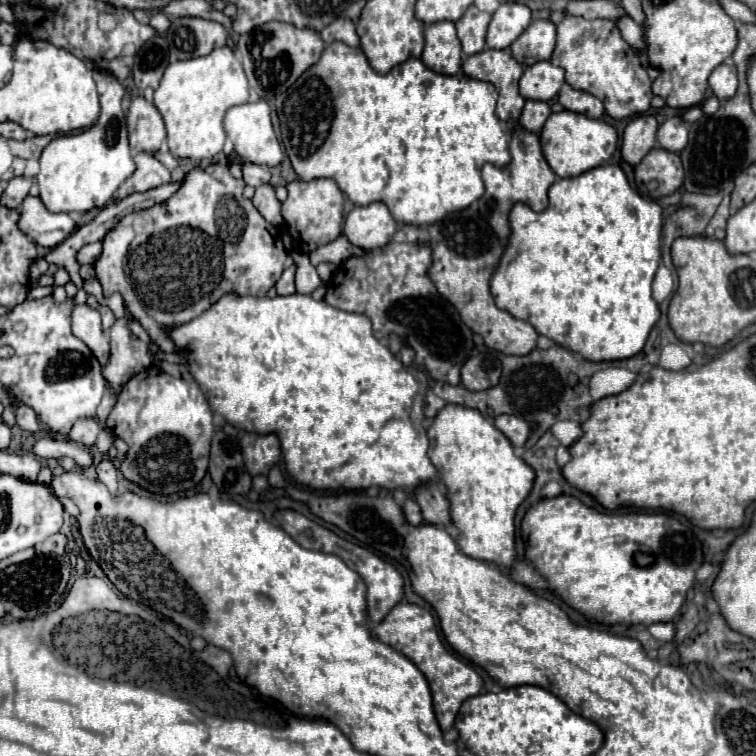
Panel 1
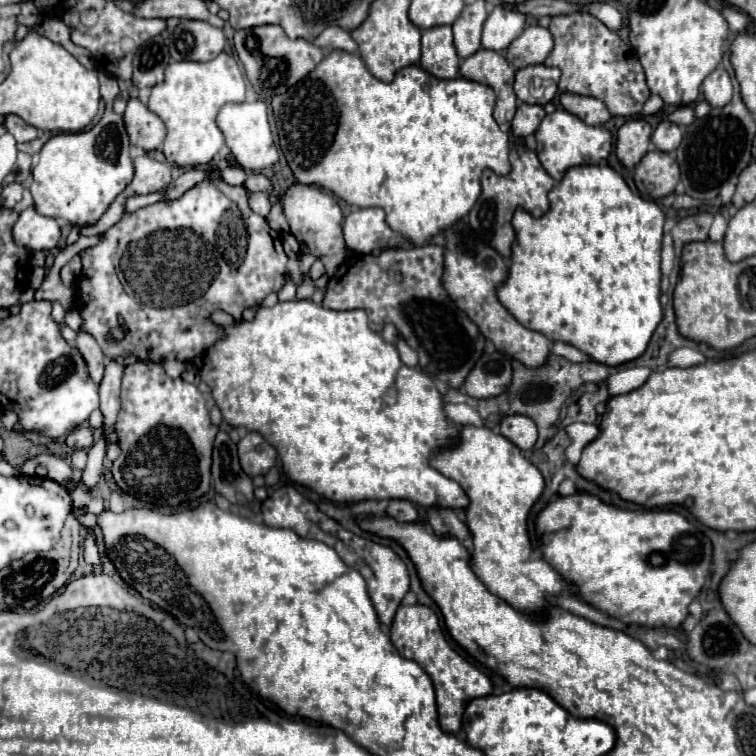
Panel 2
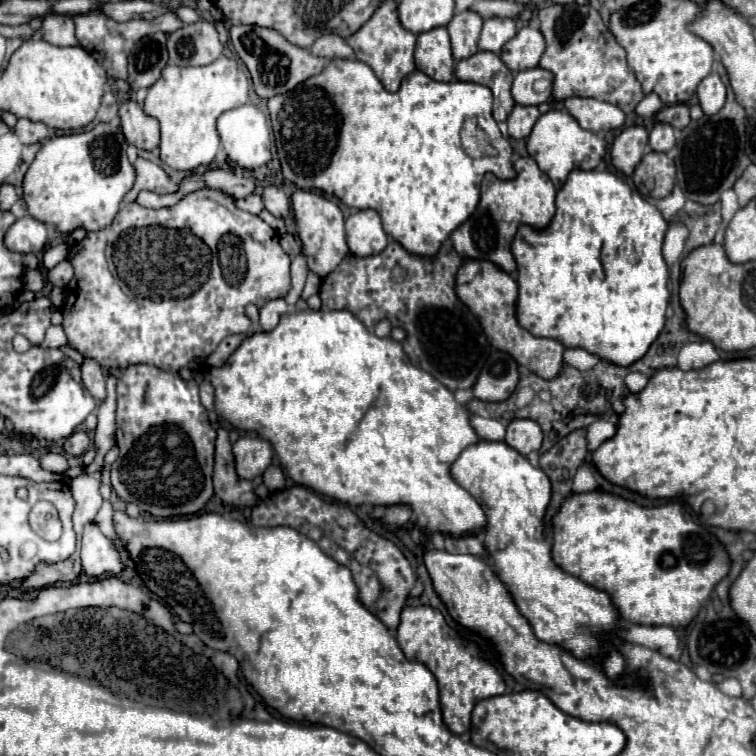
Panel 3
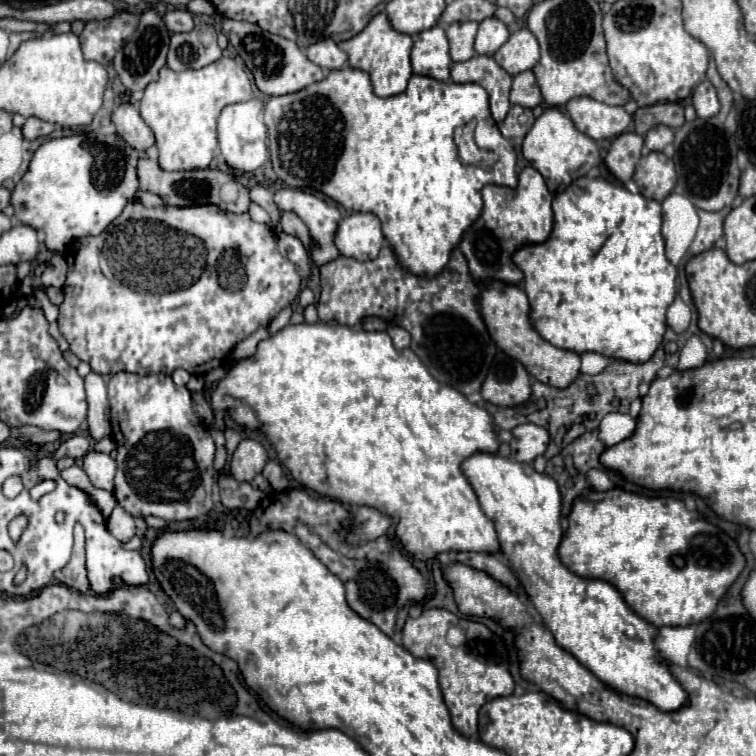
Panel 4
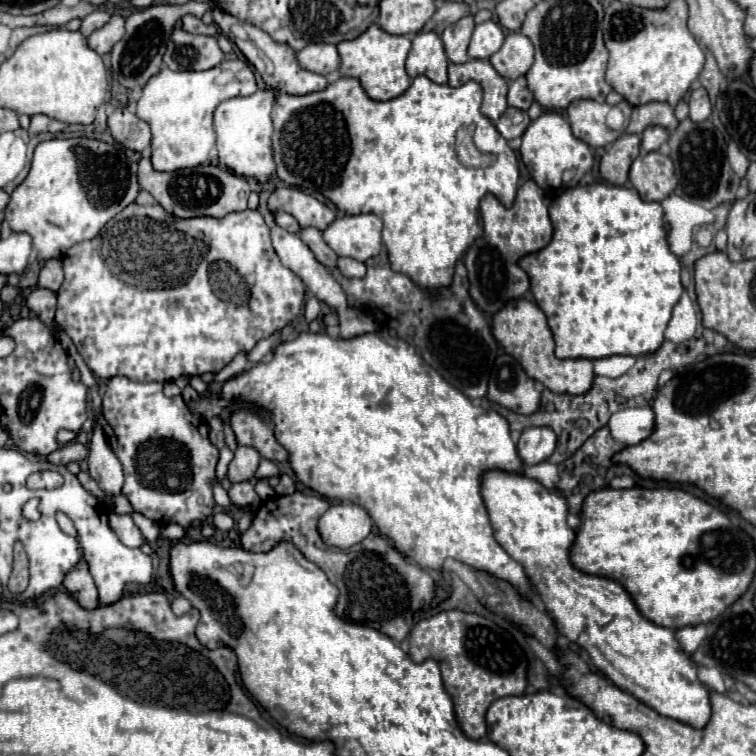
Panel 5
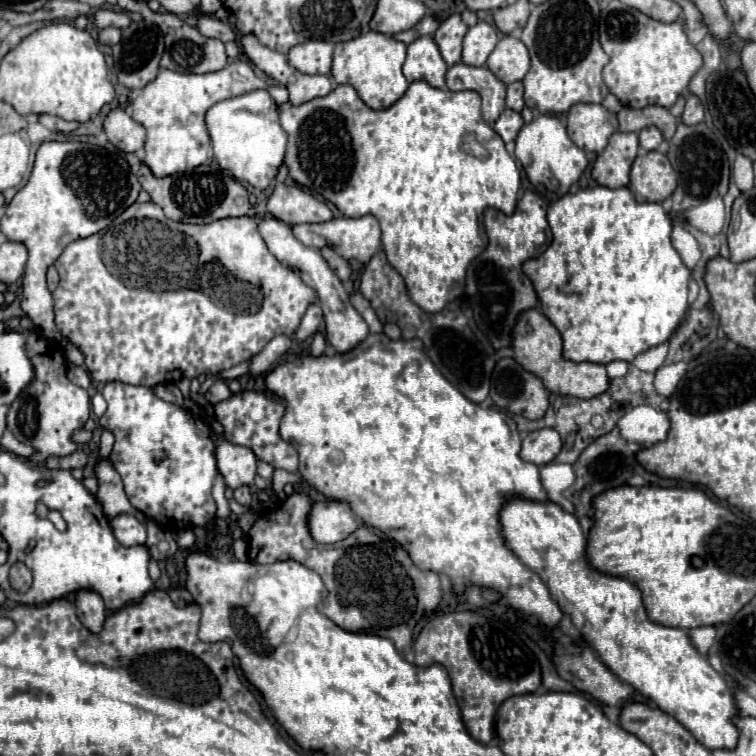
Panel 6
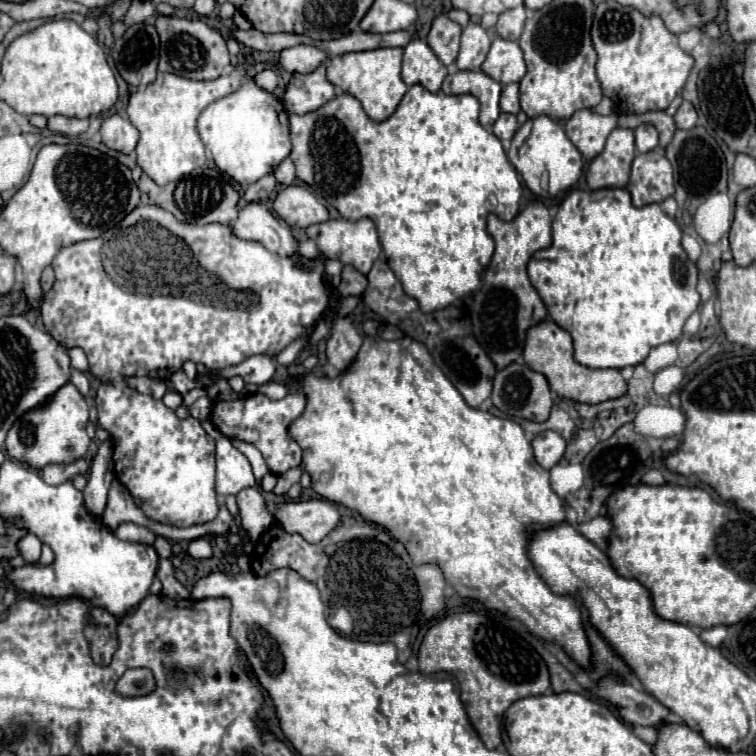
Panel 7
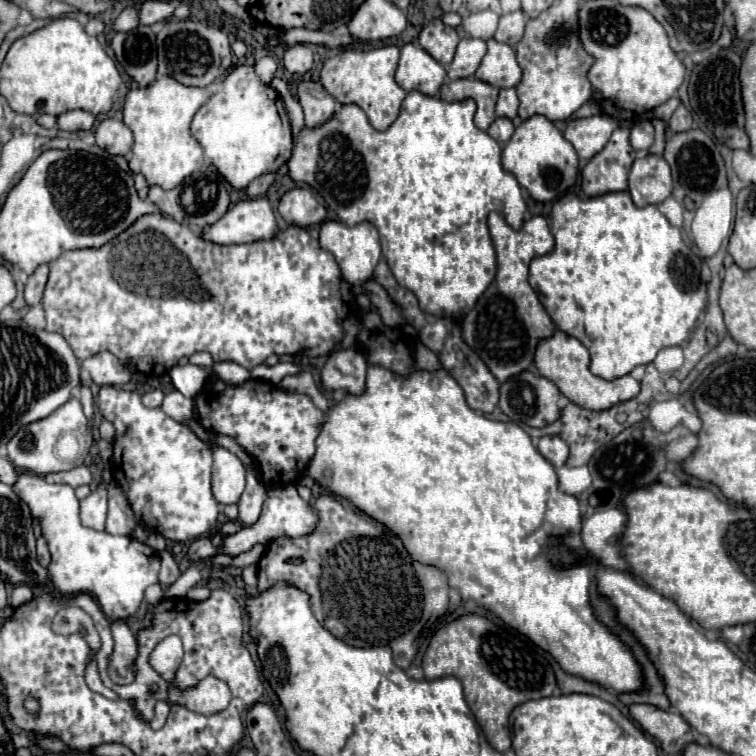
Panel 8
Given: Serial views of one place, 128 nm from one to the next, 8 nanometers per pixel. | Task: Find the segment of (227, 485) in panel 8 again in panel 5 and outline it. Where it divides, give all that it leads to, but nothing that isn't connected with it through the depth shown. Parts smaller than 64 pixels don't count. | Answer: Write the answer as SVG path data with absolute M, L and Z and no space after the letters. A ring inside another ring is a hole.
M238 446L238 450L234 452L234 458L228 466L228 480L232 484L236 482L246 482L254 476L256 468L260 464L260 454L256 452L256 448L250 446Z

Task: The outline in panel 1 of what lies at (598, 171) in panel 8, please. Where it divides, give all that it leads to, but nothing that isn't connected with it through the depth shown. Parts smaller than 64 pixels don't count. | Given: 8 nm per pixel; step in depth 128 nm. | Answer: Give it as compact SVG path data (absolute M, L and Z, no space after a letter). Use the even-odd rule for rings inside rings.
M654 116L634 118L622 134L622 158L628 164L638 164L656 144L656 128L658 122Z

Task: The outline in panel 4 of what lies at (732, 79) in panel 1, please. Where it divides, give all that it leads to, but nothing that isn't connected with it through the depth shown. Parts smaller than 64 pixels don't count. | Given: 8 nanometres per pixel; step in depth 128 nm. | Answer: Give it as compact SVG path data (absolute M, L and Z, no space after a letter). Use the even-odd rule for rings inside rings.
M708 80L702 82L698 88L694 88L694 92L692 92L692 104L696 108L698 118L710 118L710 116L718 114L718 110L720 110L718 96L716 96L714 86Z

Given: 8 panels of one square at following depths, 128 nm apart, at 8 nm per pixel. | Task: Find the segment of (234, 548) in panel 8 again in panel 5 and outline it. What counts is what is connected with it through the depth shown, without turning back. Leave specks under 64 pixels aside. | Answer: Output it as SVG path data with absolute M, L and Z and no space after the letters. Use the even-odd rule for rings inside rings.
M348 502L332 504L318 522L318 532L324 544L334 548L350 548L372 532L372 520L364 508Z

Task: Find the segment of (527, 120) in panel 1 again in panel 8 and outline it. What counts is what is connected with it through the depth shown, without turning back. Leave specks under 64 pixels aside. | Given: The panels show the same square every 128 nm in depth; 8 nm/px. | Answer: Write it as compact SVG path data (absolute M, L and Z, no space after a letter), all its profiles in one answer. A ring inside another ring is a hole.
M496 118L488 128L488 134L496 142L508 142L512 132L514 132L514 126L512 126L512 120L508 120L508 118Z

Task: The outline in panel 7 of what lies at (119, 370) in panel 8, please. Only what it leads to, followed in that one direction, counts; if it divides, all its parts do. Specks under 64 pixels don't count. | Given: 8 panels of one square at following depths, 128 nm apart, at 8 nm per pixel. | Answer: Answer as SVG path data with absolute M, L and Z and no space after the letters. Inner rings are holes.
M78 348L70 350L70 360L72 360L72 368L82 370L82 372L86 372L86 370L88 370L88 360L86 360L84 352L80 352ZM126 376L124 378L124 384L128 384L130 388L142 392L142 394L152 394L154 398L162 398L164 392L168 390L166 384L162 380L156 380L156 378L138 378L138 376Z

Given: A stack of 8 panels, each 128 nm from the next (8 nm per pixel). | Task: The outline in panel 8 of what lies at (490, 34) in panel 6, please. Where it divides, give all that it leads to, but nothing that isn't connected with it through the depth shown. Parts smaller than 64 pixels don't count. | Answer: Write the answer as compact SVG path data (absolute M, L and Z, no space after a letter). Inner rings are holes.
M460 40L454 60L448 66L448 78L460 80L460 78L474 78L474 72L480 66L482 56L486 54L486 42L484 40Z

